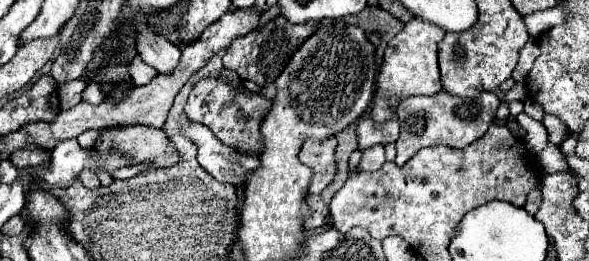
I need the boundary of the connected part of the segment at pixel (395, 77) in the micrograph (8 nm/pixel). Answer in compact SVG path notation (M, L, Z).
M410 20L400 34L396 34L384 54L384 62L378 74L378 90L372 106L372 118L374 122L386 122L392 116L392 108L388 104L388 98L392 96L432 96L442 88L440 82L440 70L438 70L438 42L444 38L446 32L438 28L436 24L426 24L426 20Z

